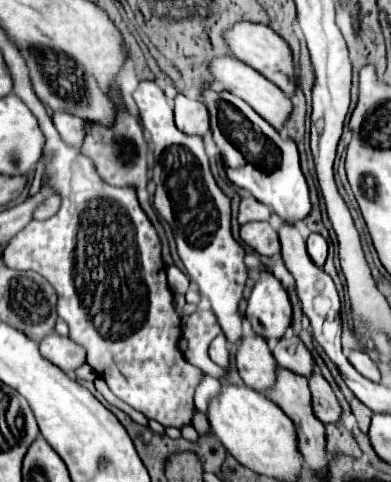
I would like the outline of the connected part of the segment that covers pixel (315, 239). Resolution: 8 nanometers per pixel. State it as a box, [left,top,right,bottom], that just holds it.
[307,234,327,266]

